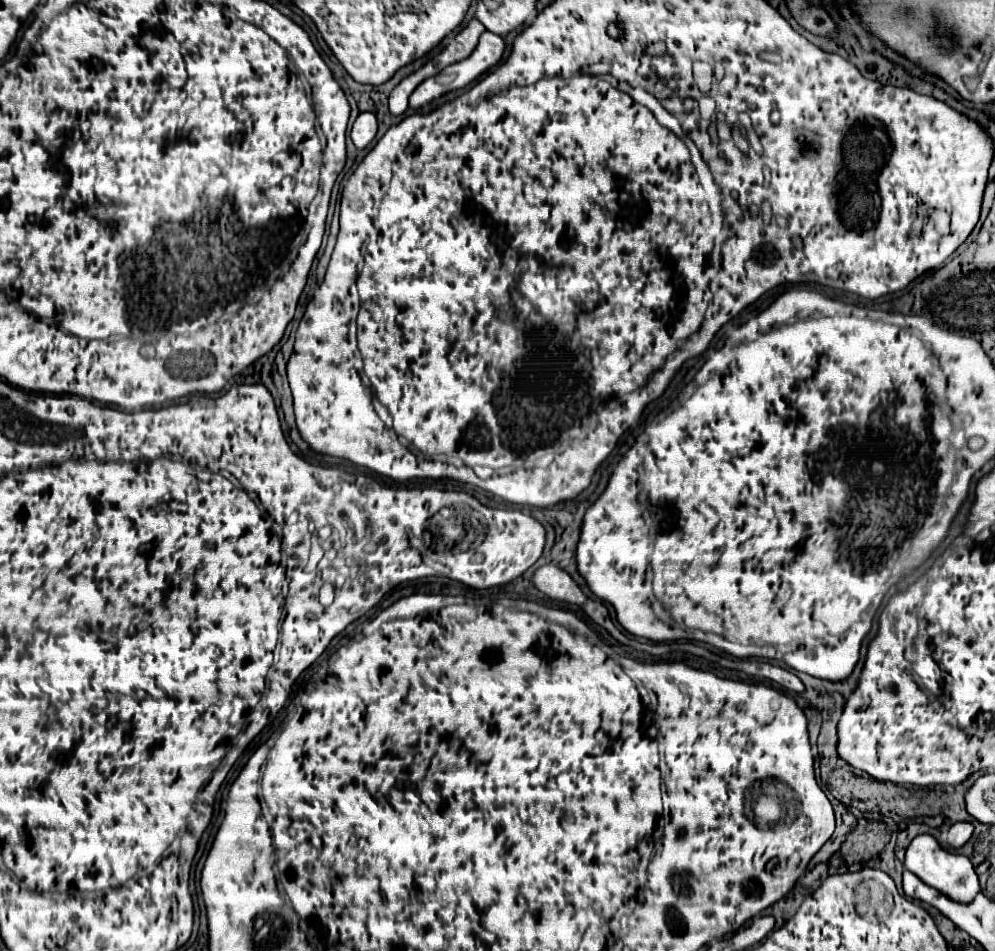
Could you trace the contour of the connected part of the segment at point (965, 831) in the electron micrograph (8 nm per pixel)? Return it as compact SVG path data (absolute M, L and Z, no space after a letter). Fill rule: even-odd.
M966 821L954 823L954 825L948 829L948 843L950 843L950 847L954 847L954 849L962 847L962 845L970 839L972 831L974 831L972 823L966 823Z

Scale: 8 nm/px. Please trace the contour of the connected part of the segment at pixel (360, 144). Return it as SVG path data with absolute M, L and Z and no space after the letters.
M366 111L366 113L358 115L358 119L352 125L352 133L350 133L350 137L352 137L352 141L354 141L358 151L366 149L372 143L374 135L376 135L376 129L378 129L378 123L376 123L374 113Z

